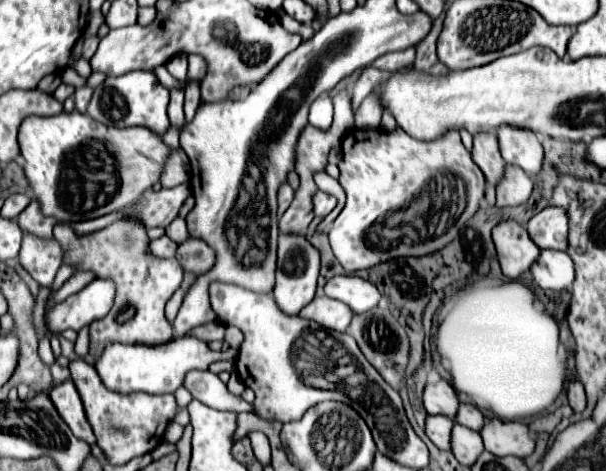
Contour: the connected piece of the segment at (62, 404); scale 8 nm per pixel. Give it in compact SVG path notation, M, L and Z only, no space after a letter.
M63 381L49 395L53 397L53 403L57 405L57 411L61 413L65 423L71 427L75 437L87 441L89 445L95 443L95 435L93 435L93 429L91 429L91 425L85 417L83 401L77 393L75 383L73 381Z

